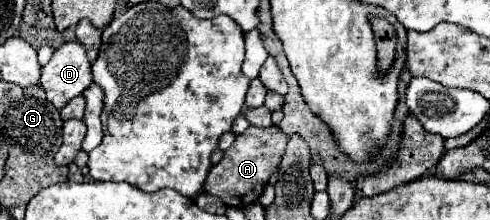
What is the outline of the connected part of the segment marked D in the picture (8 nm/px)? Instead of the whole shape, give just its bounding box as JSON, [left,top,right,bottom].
[41,41,91,109]

